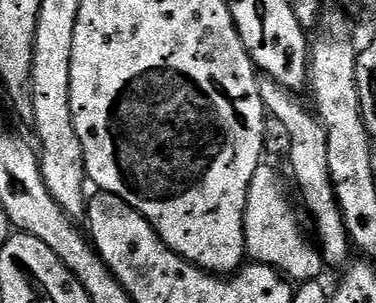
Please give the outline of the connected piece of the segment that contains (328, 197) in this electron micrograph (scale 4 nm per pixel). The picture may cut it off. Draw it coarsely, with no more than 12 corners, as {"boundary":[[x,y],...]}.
{"boundary":[[261,80],[265,111],[289,135],[293,176],[317,219],[326,265],[351,239],[320,119]]}

